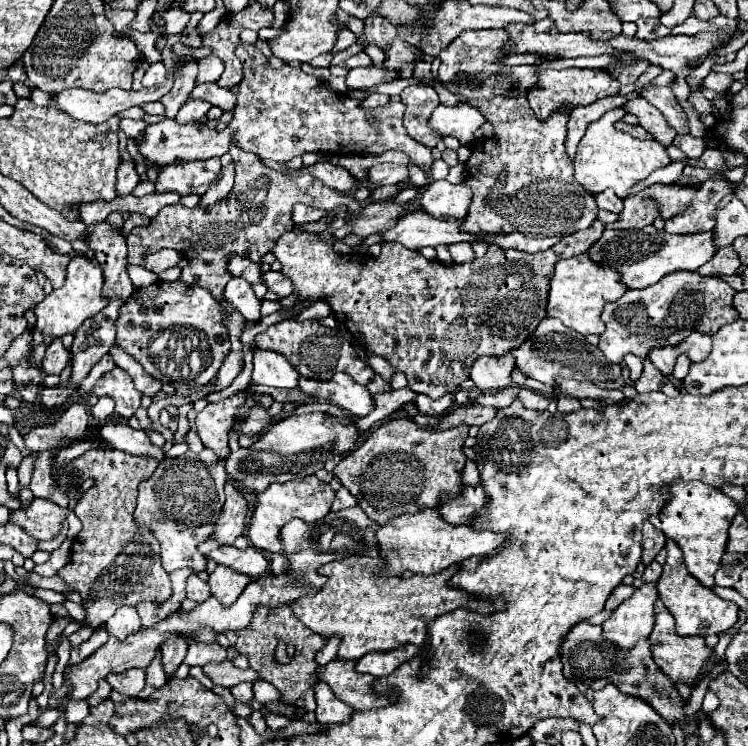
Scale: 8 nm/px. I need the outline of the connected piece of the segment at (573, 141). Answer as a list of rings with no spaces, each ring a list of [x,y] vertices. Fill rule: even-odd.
[[[639,93],[629,94],[629,96],[609,96],[603,100],[597,100],[595,104],[589,106],[579,106],[573,108],[569,114],[569,122],[567,122],[567,140],[565,140],[565,152],[569,156],[569,160],[575,160],[575,152],[577,152],[577,144],[585,134],[585,128],[599,120],[607,110],[611,108],[621,108],[629,98],[635,98]]]

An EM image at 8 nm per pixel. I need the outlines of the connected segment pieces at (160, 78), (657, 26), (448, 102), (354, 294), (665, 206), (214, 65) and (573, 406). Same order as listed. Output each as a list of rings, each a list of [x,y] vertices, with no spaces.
[[[157,62],[157,64],[151,64],[141,80],[143,86],[155,86],[155,84],[163,84],[167,80],[167,74],[165,74],[165,66],[163,62]]]
[[[649,18],[649,20],[637,20],[637,38],[641,40],[653,40],[653,38],[663,38],[669,36],[669,28],[665,28],[659,18]]]
[[[433,79],[432,87],[437,92],[441,104],[446,106],[454,106],[460,103],[457,96],[455,96],[455,94],[450,93],[445,88],[445,86],[443,86],[441,82],[439,82],[438,79]]]
[[[595,220],[587,230],[569,234],[557,242],[557,246],[543,252],[529,254],[503,250],[493,244],[483,258],[453,266],[439,260],[428,260],[403,244],[383,244],[379,258],[361,252],[337,254],[329,242],[319,238],[319,234],[321,232],[309,232],[295,226],[291,232],[281,236],[273,248],[273,254],[283,264],[281,272],[293,280],[295,292],[301,298],[299,302],[309,296],[329,302],[333,316],[347,324],[351,332],[357,330],[357,342],[365,350],[389,360],[397,370],[405,372],[413,392],[429,398],[441,398],[457,392],[459,384],[469,378],[469,370],[479,356],[503,356],[513,348],[519,348],[535,332],[537,322],[547,318],[545,304],[549,300],[549,276],[553,276],[553,264],[569,256],[585,254],[601,238],[603,224]]]
[[[655,184],[651,188],[645,188],[645,192],[655,196],[655,200],[659,202],[659,208],[661,208],[661,218],[669,220],[691,204],[691,198],[695,196],[697,190],[695,188],[677,188],[673,184],[669,184],[669,186]]]
[[[209,56],[209,58],[203,58],[199,60],[199,74],[197,74],[197,80],[195,84],[203,84],[203,82],[217,82],[223,74],[223,62],[215,56]]]
[[[561,396],[557,398],[557,410],[563,412],[563,414],[569,414],[569,412],[575,412],[581,408],[581,402],[577,398],[567,398],[567,396]]]

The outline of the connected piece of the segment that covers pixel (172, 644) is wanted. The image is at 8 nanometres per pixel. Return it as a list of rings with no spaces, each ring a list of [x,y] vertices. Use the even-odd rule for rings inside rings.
[[[173,636],[169,638],[163,648],[161,648],[161,664],[163,664],[163,670],[167,674],[167,678],[173,678],[175,676],[175,670],[183,664],[183,658],[185,658],[185,652],[187,652],[187,642],[181,638],[181,636]]]

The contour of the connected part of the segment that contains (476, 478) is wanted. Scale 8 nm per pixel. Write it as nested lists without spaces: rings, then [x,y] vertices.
[[[469,460],[465,464],[465,470],[463,470],[463,484],[465,486],[479,486],[481,484],[481,476],[479,476],[479,470],[477,470],[477,464],[473,460]]]

